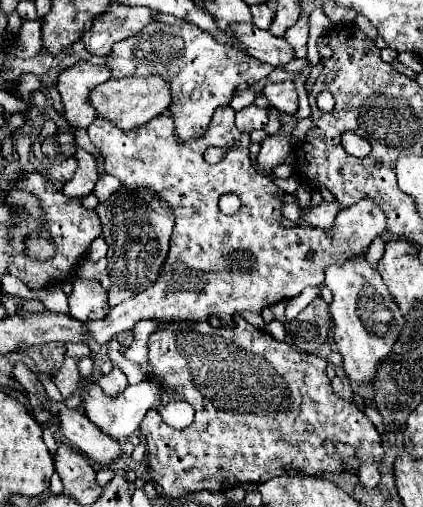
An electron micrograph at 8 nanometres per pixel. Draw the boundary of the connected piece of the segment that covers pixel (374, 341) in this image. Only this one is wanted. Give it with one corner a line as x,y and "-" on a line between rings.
364,254
346,258
342,264
330,264
330,266
326,266
324,274
326,274
324,284
332,290
332,296
334,296
334,300
330,304
330,314
334,320
334,342
336,342
336,348
340,350
340,354
344,356
346,376
358,384
370,382
374,378
378,360
382,356
388,356
388,352
392,352
392,344
396,342
396,336
400,334
400,328
404,326
400,308
398,308
396,300
392,298
392,294
388,292
388,288
384,286
384,280
382,280
380,272
376,270
376,266
370,264

